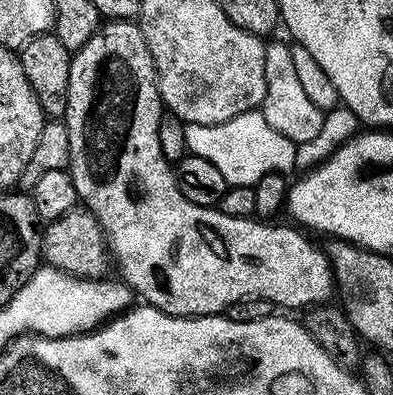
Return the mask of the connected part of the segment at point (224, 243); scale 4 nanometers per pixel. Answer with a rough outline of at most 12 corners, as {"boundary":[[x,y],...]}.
{"boundary":[[127,20],[72,53],[67,171],[130,292],[169,316],[309,310],[305,237],[183,198]]}

